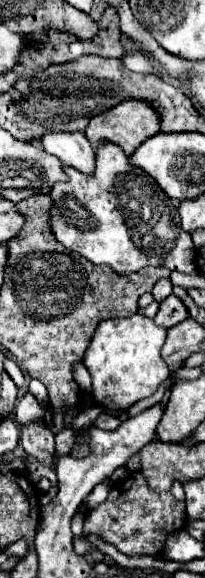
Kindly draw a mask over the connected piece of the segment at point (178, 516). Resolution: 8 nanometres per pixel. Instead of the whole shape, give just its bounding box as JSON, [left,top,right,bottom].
[83,471,185,555]

